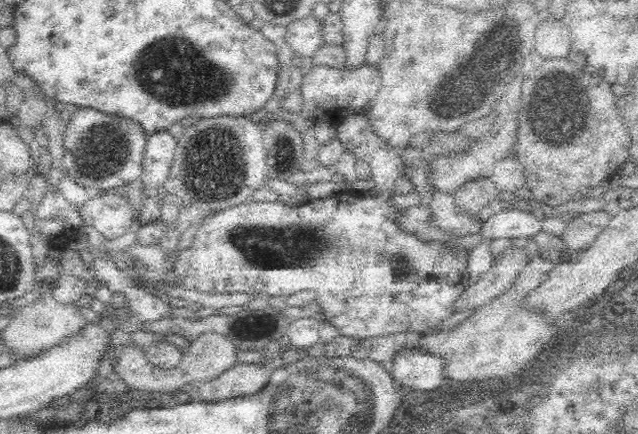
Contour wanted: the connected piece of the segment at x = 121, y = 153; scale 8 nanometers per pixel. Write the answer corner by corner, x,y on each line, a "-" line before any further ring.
77,108
75,112
70,113
69,120
65,122
64,136
60,144
64,154
63,169
89,192
135,189
142,177
142,160
147,138
143,127
130,118
99,112
93,108

